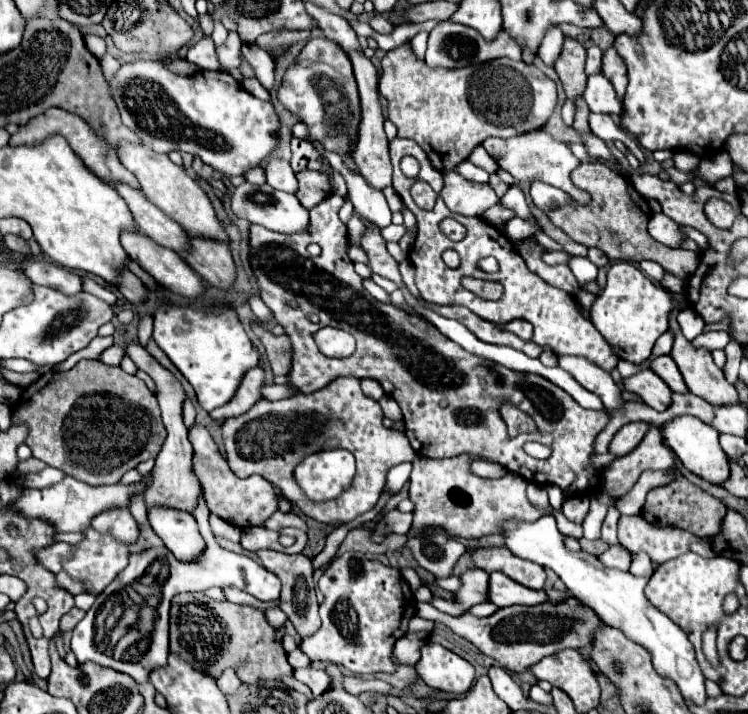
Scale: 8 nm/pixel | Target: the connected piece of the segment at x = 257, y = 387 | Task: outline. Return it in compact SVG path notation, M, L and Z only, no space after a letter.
M259 366L255 370L249 370L249 374L247 374L247 378L243 378L243 386L237 390L235 398L227 406L209 412L211 418L221 420L221 418L229 418L229 416L241 416L255 402L263 400L263 396L261 396L263 386L265 386L265 374L263 374L263 370Z

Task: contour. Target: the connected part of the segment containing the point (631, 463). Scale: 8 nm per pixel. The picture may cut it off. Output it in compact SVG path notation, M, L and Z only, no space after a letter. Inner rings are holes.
M651 426L641 446L637 446L631 454L613 460L611 466L603 470L601 486L605 486L603 492L607 492L609 496L625 496L633 488L641 472L667 470L671 466L675 466L675 462L661 440L661 432L657 426Z

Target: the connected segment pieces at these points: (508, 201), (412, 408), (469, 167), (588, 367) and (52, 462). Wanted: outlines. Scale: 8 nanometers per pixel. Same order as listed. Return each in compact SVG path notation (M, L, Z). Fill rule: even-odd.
M513 186L513 188L507 190L507 194L499 200L499 206L509 208L515 216L519 216L519 218L523 218L523 220L535 220L533 214L531 214L531 210L529 210L529 206L525 204L523 192L521 192L517 186Z
M331 194L331 198L325 198L319 206L311 208L309 210L311 230L303 234L289 236L289 234L271 232L257 224L251 226L251 266L257 276L261 300L273 310L275 322L279 322L285 328L285 332L291 336L291 342L293 342L293 368L289 372L291 376L289 382L295 384L299 392L315 392L331 384L339 376L341 378L351 376L359 380L375 378L383 386L385 394L395 398L395 402L401 406L405 416L405 434L417 454L427 458L451 458L463 452L473 452L473 454L491 458L495 462L501 462L505 468L509 468L515 474L531 472L531 482L537 482L537 484L557 484L559 488L571 490L575 494L585 494L595 490L599 484L599 474L591 466L589 456L593 454L595 436L609 422L609 414L581 408L565 390L561 390L559 386L555 386L553 382L549 382L539 374L513 372L505 366L477 358L465 352L459 344L449 340L445 334L441 334L437 326L433 326L425 318L407 314L403 308L375 300L369 292L365 292L361 284L363 278L353 270L353 262L347 254L347 226L339 220L339 208L343 206L343 202L345 198ZM311 242L317 242L323 248L319 258L311 258L307 254L305 246ZM311 314L319 314L317 324L309 320ZM321 326L335 326L353 334L357 340L355 352L347 358L327 358L325 354L321 354L313 340L313 334ZM501 402L509 402L519 410L523 410L525 414L529 414L535 420L539 434L545 440L545 442L541 440L541 444L551 448L551 456L547 460L537 460L537 466L533 470L519 468L525 464L525 452L521 452L521 446L525 446L525 442L515 440L515 444L511 444L511 440L507 438L507 424L499 414Z
M463 160L463 162L459 162L459 164L455 166L455 172L459 172L459 174L461 174L463 178L467 178L467 180L473 180L473 174L475 174L475 172L485 172L485 170L473 166L469 160Z
M559 356L559 366L567 370L583 388L587 388L589 392L595 392L603 400L607 410L617 412L625 406L621 390L613 382L611 374L607 374L593 362L577 356Z
M81 360L67 372L43 374L37 382L21 392L17 408L19 410L13 412L13 420L21 420L29 426L29 438L25 444L33 450L33 456L53 468L65 470L67 476L93 486L115 484L127 470L135 468L139 462L155 458L167 436L157 398L145 386L145 382L123 372L119 366L107 366L99 360Z

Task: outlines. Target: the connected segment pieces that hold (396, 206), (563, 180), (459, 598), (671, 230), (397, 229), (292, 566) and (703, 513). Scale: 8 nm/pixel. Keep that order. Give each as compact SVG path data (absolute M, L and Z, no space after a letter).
M388 186L382 190L386 197L390 210L394 212L401 212L403 209L403 202L392 186Z
M533 130L533 132L527 132L527 134L515 136L515 138L487 138L483 142L483 148L513 178L517 178L517 180L543 180L551 186L567 190L581 204L591 202L591 198L589 198L591 194L589 192L585 194L581 188L575 188L575 184L571 182L571 176L569 176L581 164L579 158L575 158L575 154L571 152L571 148L567 144L561 144L561 142L553 140L543 130Z
M467 570L461 574L463 586L455 592L455 602L447 602L443 598L433 598L433 606L451 616L467 612L473 604L481 604L489 600L489 574L485 570Z
M653 214L649 220L649 234L659 240L665 246L677 248L679 242L683 240L681 234L681 226L677 222L673 222L671 218L667 218L665 214Z
M391 224L391 226L383 228L381 234L383 234L385 240L395 240L395 242L399 242L399 238L405 234L405 226L403 226L403 224L399 224L399 226L397 226L397 224Z
M259 550L257 556L261 558L263 566L269 572L275 572L275 576L281 582L281 610L287 614L287 618L293 622L295 630L303 638L303 634L311 634L311 630L319 628L319 614L317 614L317 598L311 582L311 558L301 554L285 554L275 550Z
M677 468L669 470L673 474L673 480L667 486L653 488L647 494L643 514L651 514L657 524L671 524L679 526L683 530L691 530L697 536L715 536L719 532L721 524L721 508L725 508L717 498L703 492L695 484L691 484Z

